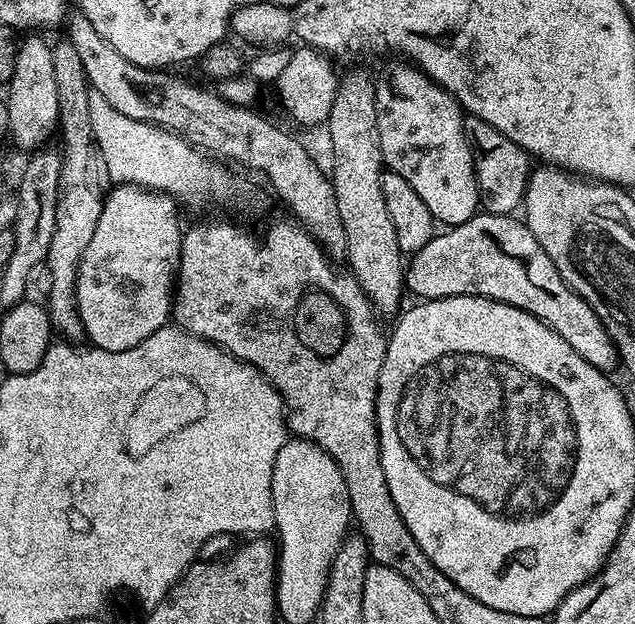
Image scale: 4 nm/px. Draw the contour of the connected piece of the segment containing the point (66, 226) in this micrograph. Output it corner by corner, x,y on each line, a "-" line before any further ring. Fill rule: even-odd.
68,39
53,45
55,59
55,84
59,86
59,137
65,140
61,153
59,203
55,207
55,235
51,235
51,247
43,262
49,268
49,321
54,330
70,343
86,340
85,328
77,310
77,276
83,251
95,236
99,215
103,215
107,190
111,180
97,144
93,140
91,125
91,86
83,71
83,59

